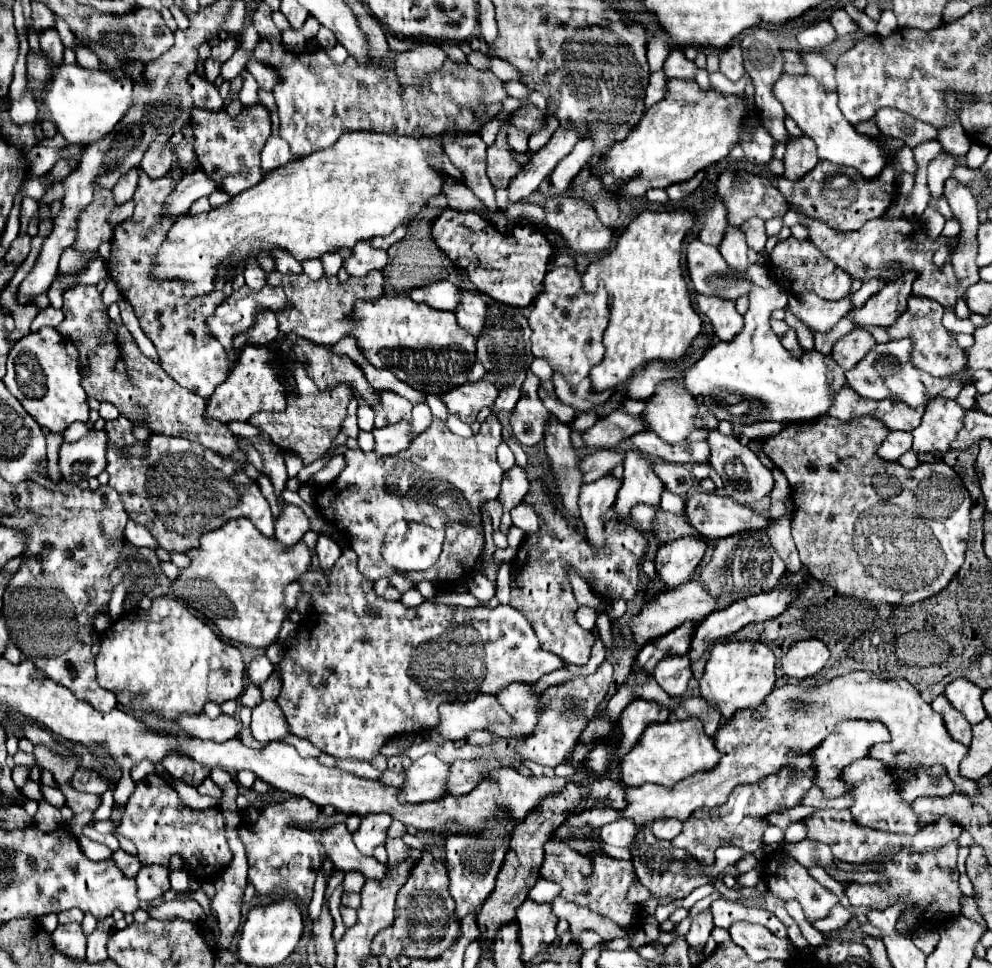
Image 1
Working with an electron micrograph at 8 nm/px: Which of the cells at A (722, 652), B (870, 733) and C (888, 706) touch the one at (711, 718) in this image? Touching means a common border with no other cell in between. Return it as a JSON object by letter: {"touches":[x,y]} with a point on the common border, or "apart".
{"A":{"touches":[715,704]},"B":"apart","C":{"touches":[717,728]}}

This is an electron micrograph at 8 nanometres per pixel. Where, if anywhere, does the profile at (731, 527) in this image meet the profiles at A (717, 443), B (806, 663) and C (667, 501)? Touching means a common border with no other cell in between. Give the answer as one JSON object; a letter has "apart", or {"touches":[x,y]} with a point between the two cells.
{"A":{"touches":[735,501]},"B":"apart","C":{"touches":[684,508]}}

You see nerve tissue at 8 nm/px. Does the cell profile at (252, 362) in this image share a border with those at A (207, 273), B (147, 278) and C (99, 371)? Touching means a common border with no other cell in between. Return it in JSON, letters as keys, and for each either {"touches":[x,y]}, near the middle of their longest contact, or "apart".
{"A":"apart","B":{"touches":[220,382]},"C":{"touches":[211,418]}}

